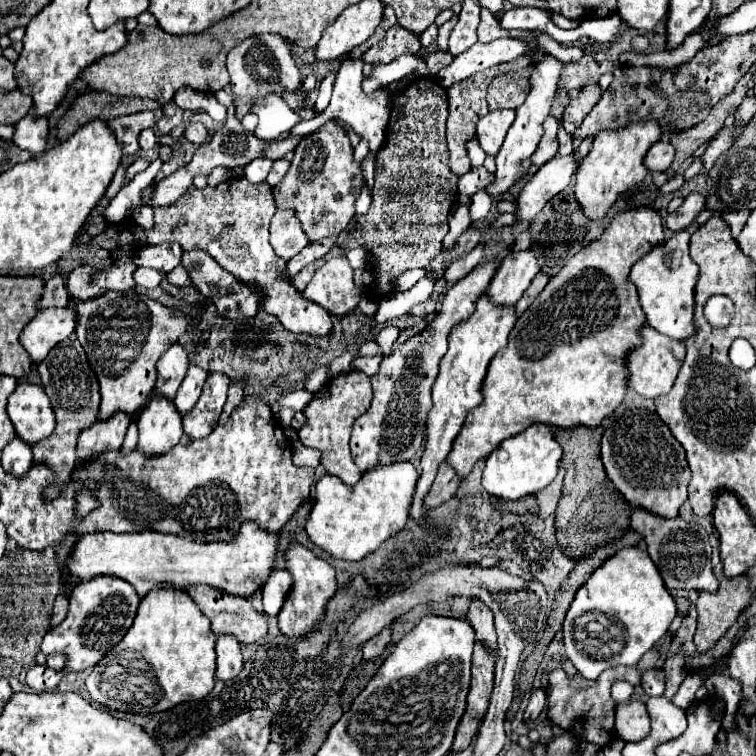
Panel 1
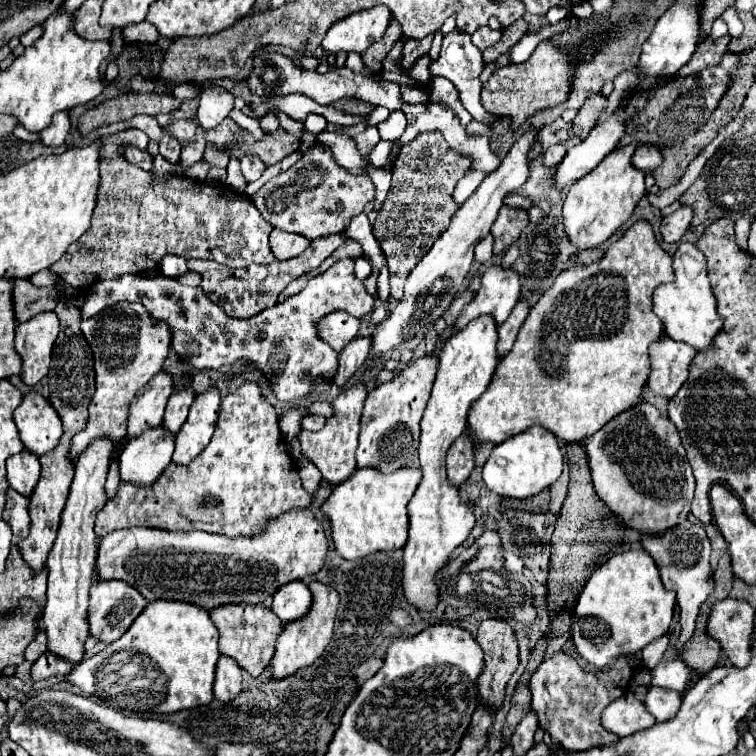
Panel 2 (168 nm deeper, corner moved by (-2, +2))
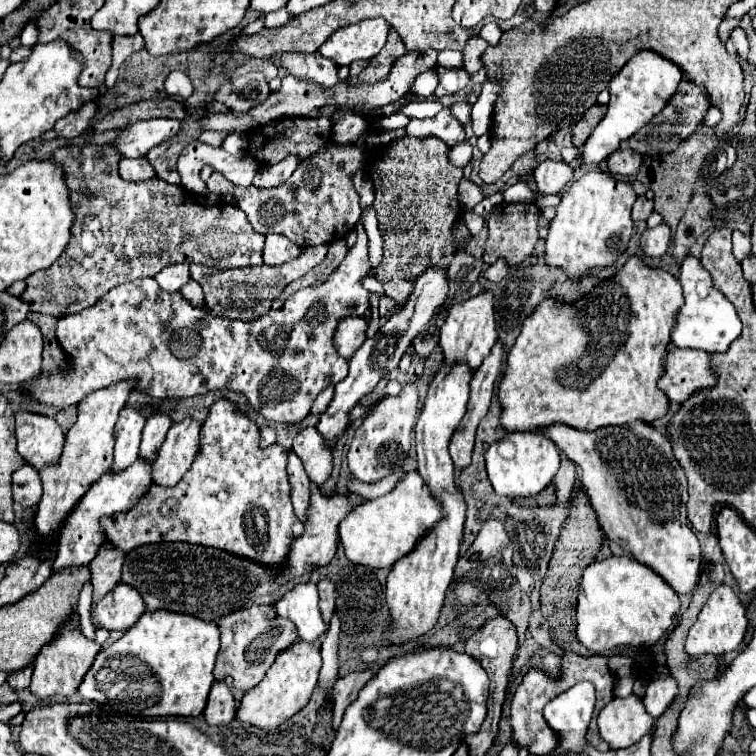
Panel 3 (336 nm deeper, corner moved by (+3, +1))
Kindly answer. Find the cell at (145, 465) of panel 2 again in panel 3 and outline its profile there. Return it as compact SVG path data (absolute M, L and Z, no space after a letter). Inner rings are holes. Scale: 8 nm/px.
M135 461L135 465L131 465L131 469L125 469L123 473L115 473L115 477L111 477L111 473L105 473L99 479L99 485L93 485L87 491L83 501L77 505L77 509L71 513L65 527L61 529L53 569L57 571L57 569L63 569L63 567L89 565L95 559L97 551L107 543L107 535L99 525L101 517L111 517L115 513L125 513L125 511L133 509L133 505L147 493L147 489L151 485L153 485L151 465L141 463L141 461Z

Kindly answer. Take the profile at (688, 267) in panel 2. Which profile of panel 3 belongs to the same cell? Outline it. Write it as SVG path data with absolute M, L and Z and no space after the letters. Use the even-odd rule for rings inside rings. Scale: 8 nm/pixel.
M687 257L679 269L679 283L683 287L685 305L679 311L675 329L671 333L671 341L675 347L685 349L701 349L707 353L725 353L729 345L741 335L741 321L733 307L733 303L715 289L711 273L701 265L699 259Z

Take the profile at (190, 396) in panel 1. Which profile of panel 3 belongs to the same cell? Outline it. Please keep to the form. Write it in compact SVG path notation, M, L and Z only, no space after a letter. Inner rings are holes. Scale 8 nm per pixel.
M149 417L143 433L141 433L141 445L139 445L139 459L153 463L157 457L157 451L163 443L163 437L167 435L167 429L171 427L171 419L167 417Z

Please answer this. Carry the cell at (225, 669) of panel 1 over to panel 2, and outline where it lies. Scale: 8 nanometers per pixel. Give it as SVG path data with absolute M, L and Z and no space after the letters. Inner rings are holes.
M220 656L216 664L216 682L214 682L214 696L218 700L232 700L242 690L242 668L230 656Z

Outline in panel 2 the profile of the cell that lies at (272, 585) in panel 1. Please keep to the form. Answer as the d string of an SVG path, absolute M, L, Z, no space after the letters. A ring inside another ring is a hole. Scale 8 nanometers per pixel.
M292 580L284 586L280 586L274 592L274 602L272 602L272 612L282 620L298 620L308 612L312 604L312 594L308 586L302 580Z

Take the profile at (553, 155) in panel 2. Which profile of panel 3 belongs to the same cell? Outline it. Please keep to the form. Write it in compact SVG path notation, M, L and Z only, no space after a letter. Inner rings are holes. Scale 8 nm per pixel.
M547 159L533 171L533 177L539 195L555 195L573 179L573 167L563 161Z

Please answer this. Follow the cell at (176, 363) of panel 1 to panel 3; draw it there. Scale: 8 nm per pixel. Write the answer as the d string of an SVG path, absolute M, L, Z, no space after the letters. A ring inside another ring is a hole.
M123 407L119 413L119 421L115 425L115 447L113 447L113 463L109 471L117 473L127 469L133 461L137 461L139 453L139 433L143 431L145 417L133 407Z

